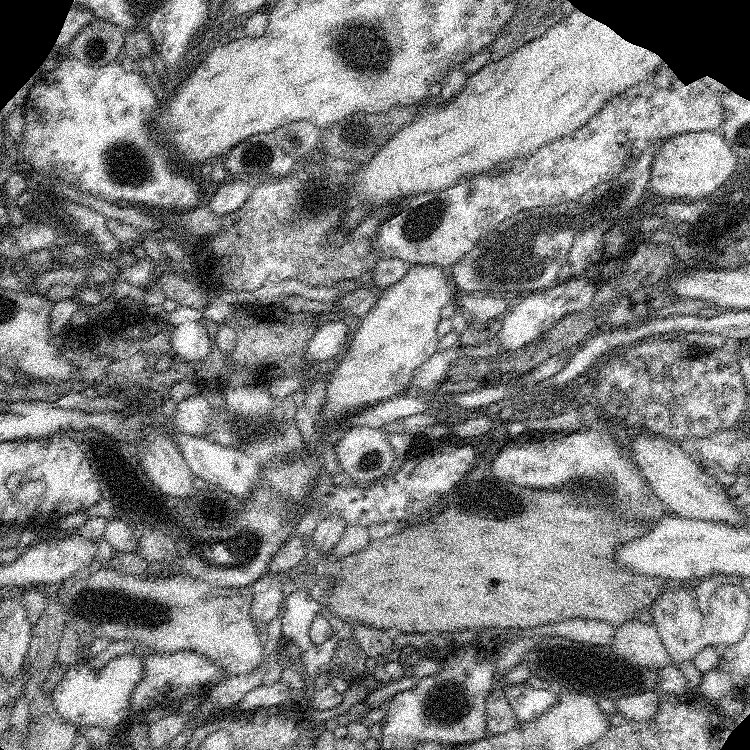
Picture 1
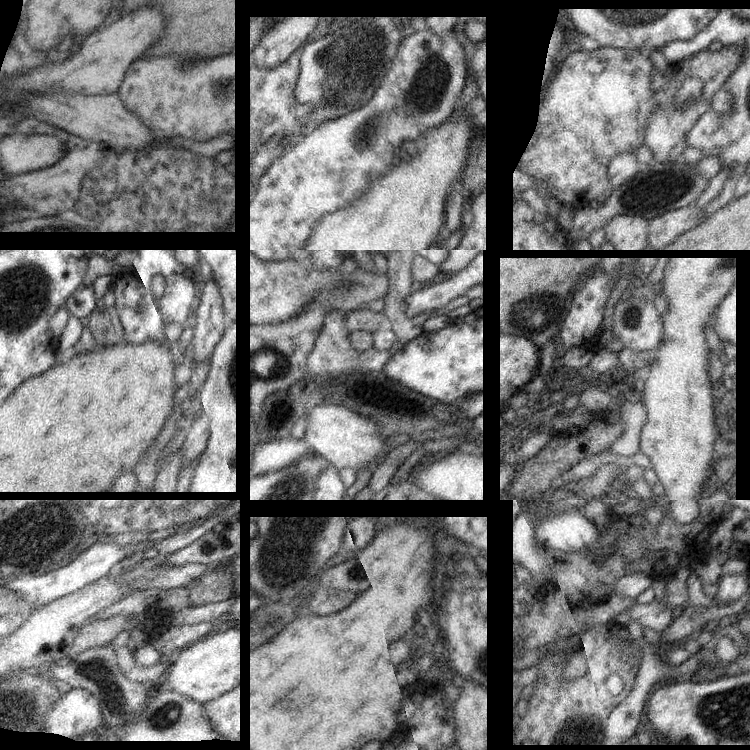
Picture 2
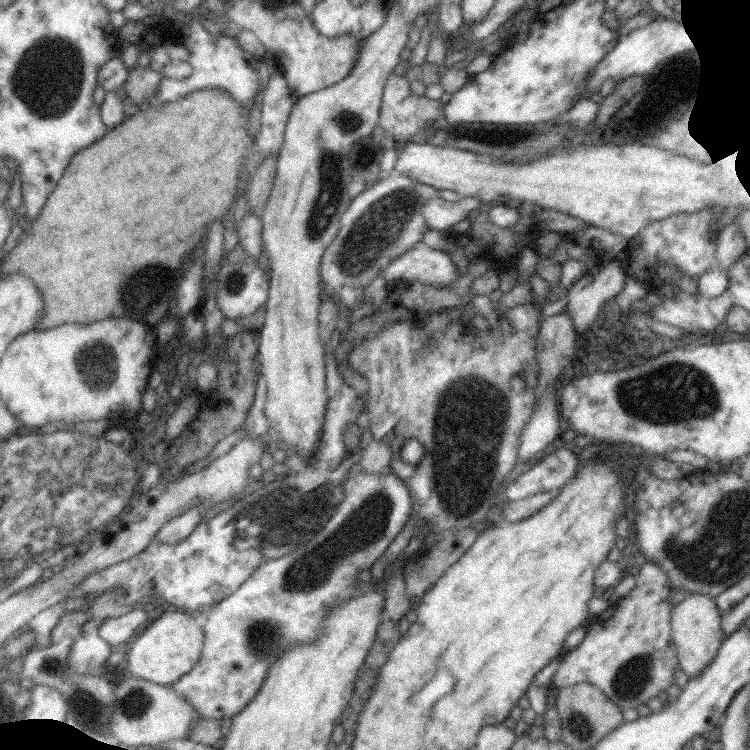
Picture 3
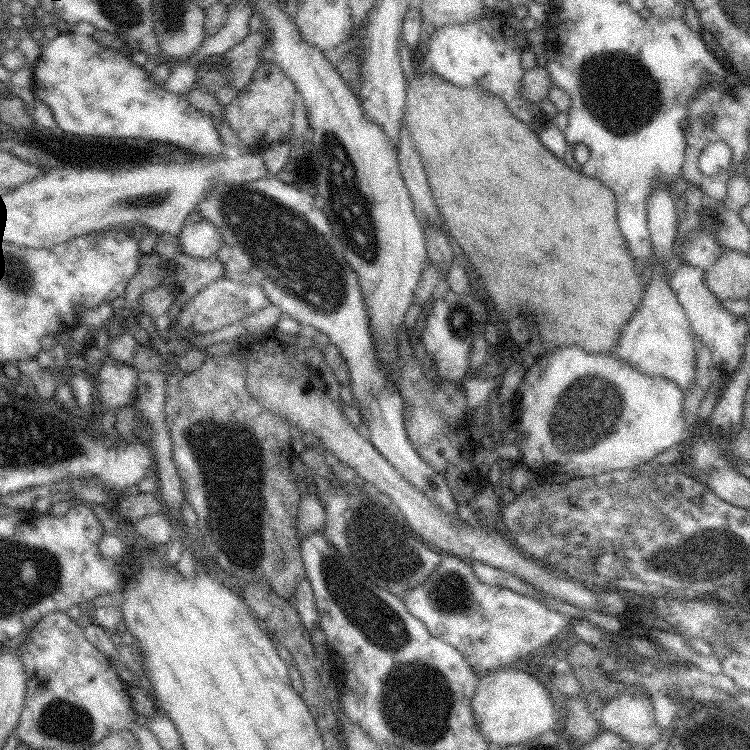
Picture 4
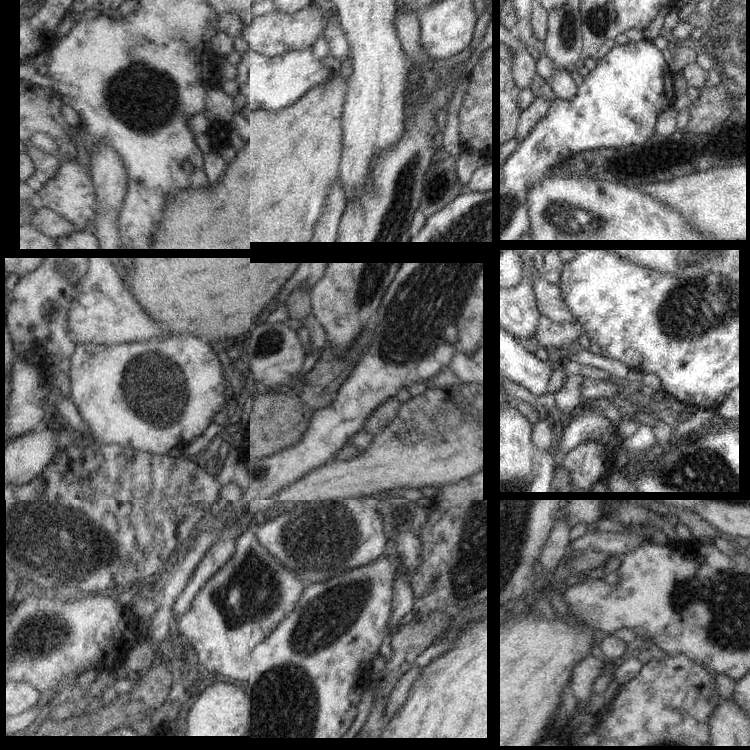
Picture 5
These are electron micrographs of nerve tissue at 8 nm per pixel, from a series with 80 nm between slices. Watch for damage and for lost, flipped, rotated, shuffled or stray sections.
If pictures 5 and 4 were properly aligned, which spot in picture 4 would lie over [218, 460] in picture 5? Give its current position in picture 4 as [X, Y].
[498, 486]

